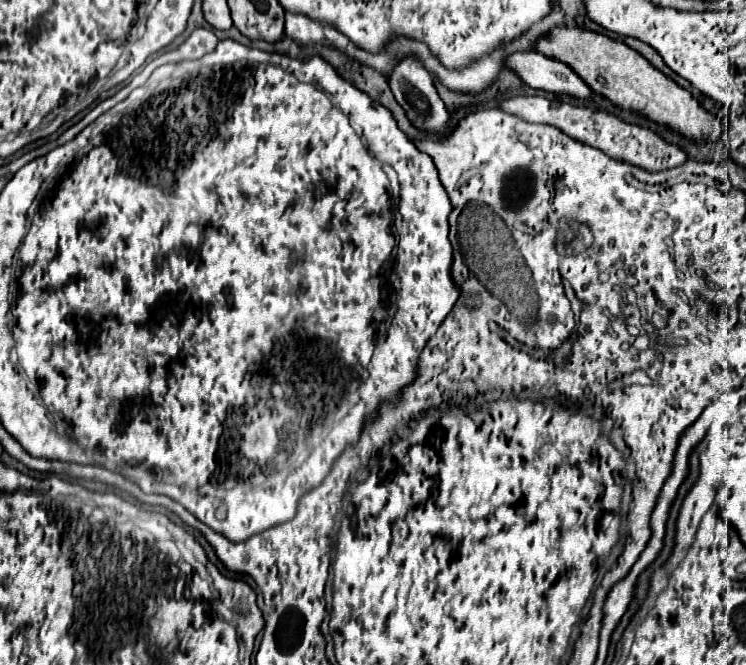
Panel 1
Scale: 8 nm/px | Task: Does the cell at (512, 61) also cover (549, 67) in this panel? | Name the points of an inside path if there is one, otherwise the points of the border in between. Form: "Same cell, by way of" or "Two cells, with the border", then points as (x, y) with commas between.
Same cell, by way of (530, 61)

